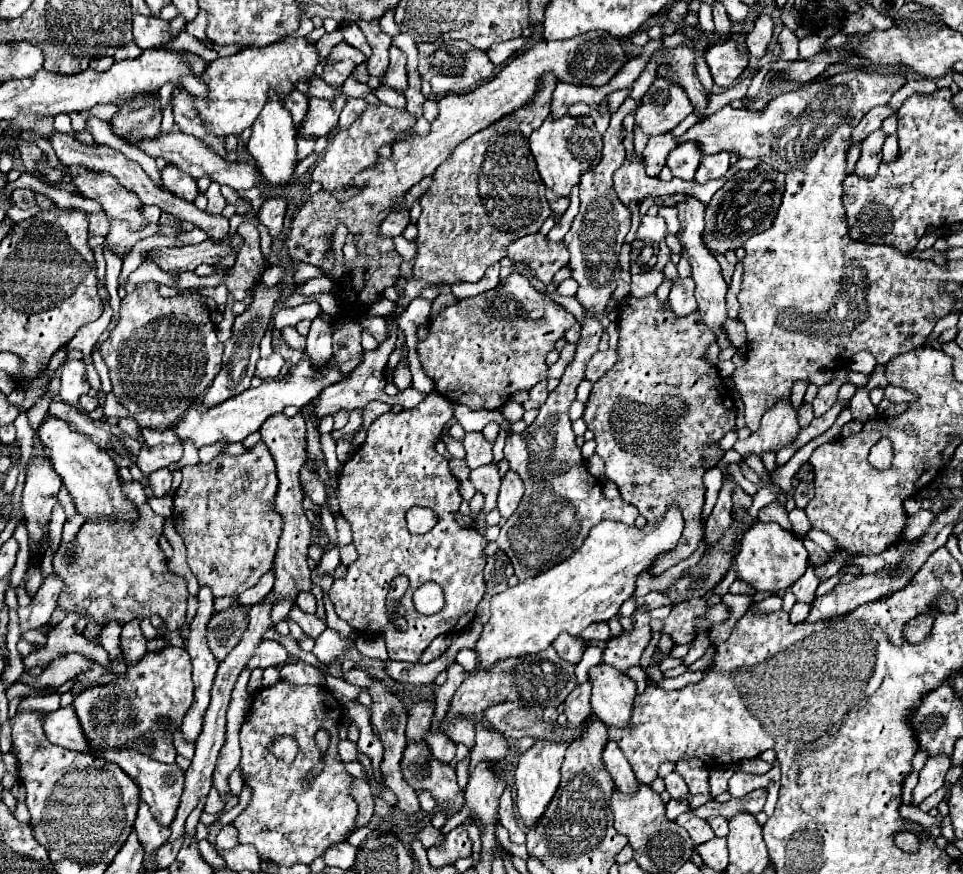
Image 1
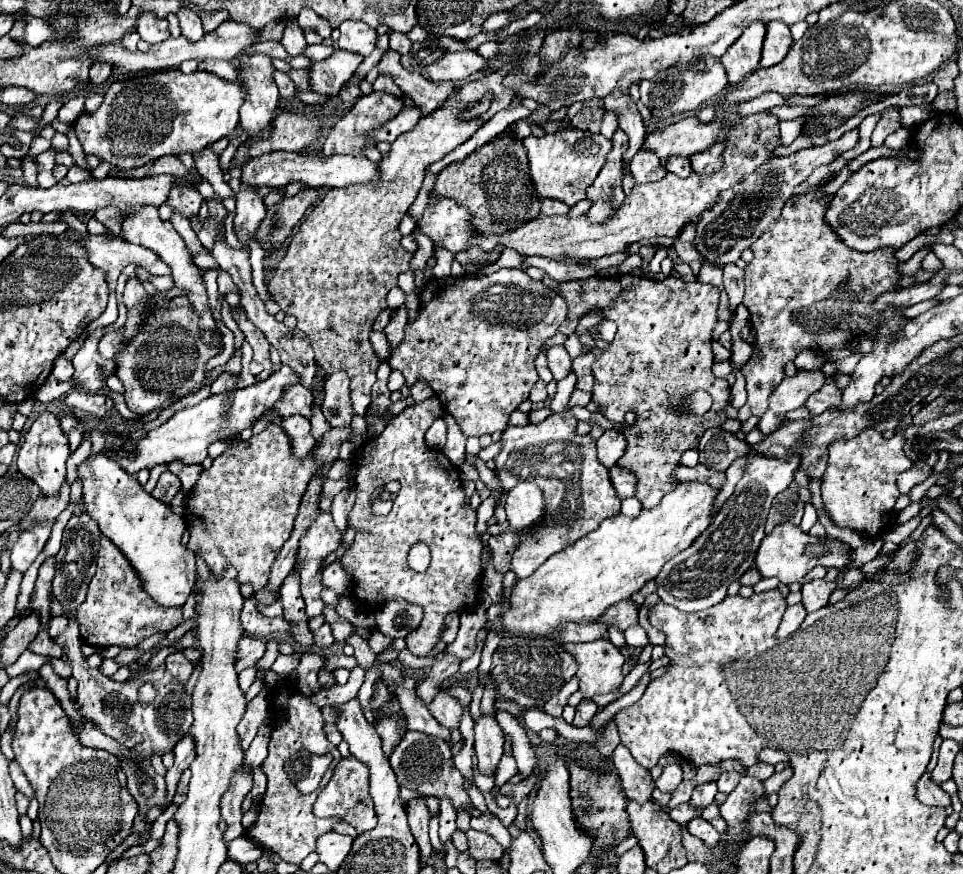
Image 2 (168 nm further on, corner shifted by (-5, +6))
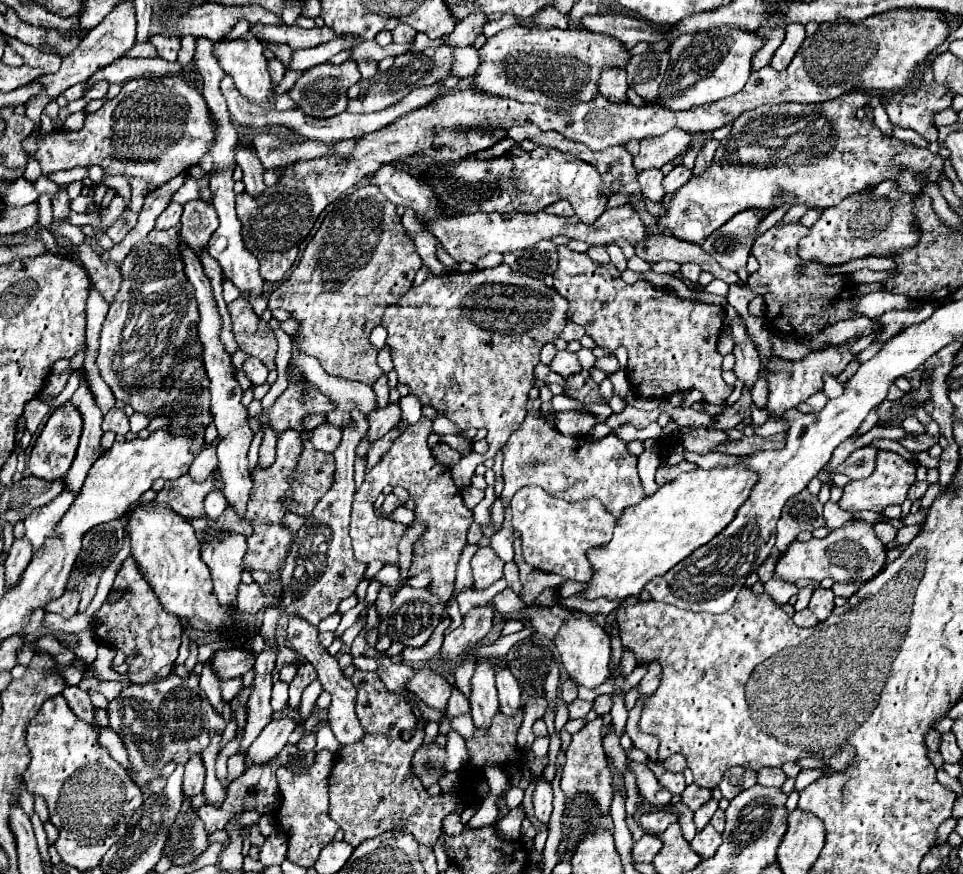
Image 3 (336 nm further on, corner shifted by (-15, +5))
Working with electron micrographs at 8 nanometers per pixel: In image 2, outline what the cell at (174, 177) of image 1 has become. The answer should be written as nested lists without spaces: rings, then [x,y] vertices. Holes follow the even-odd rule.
[[[174,184],[172,190],[170,190],[170,196],[168,196],[168,204],[176,210],[180,210],[186,218],[190,214],[196,214],[200,210],[200,204],[202,204],[202,196],[196,188],[190,188],[190,186],[180,186],[180,184]]]

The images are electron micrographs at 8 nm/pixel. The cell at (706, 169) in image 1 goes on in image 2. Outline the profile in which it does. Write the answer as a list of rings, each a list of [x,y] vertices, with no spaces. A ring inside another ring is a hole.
[[[718,142],[718,144],[714,144],[714,148],[700,152],[698,156],[690,156],[692,170],[698,174],[706,174],[706,176],[710,176],[710,172],[712,174],[718,172],[722,168],[722,152],[724,150],[726,150],[726,144]]]

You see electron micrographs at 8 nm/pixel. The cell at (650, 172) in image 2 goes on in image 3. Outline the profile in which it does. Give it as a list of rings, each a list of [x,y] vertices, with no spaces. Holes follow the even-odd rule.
[[[648,169],[644,173],[638,173],[638,183],[642,187],[642,195],[648,201],[660,203],[664,199],[664,187],[662,187],[662,171],[660,169]]]

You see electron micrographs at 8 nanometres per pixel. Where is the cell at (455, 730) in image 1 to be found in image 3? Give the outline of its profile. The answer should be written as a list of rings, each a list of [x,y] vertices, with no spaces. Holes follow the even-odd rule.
[[[428,667],[414,669],[414,675],[408,679],[406,687],[418,695],[428,707],[434,707],[438,711],[446,711],[448,697],[452,693],[452,687],[446,683],[442,675]]]

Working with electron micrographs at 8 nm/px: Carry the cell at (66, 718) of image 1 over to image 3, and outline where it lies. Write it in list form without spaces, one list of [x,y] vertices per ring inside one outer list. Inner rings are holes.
[[[200,755],[188,759],[188,797],[202,793],[204,787],[204,763]]]

